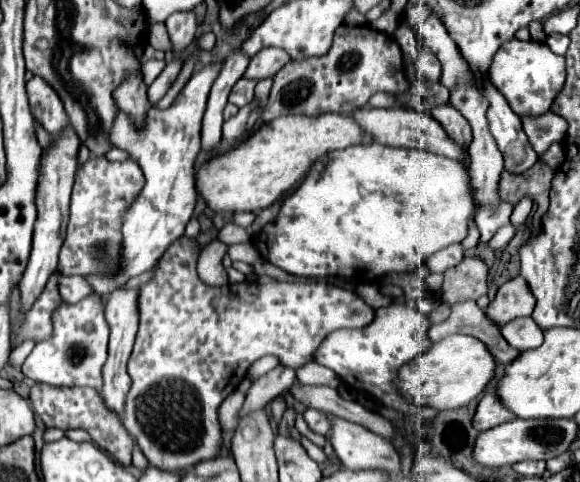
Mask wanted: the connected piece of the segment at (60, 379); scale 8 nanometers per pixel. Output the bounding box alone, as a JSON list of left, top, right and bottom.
[22,294,108,390]

